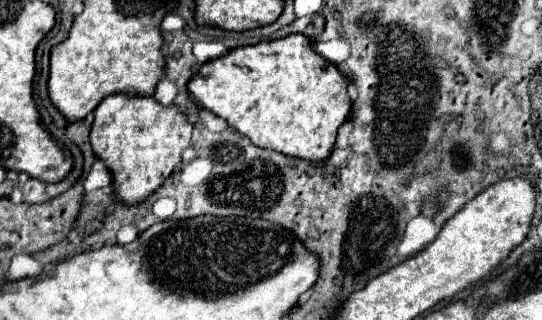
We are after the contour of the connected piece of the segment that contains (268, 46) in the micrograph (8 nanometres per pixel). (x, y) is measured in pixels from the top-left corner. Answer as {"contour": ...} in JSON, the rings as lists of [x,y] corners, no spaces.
{"contour":[[[293,34],[273,42],[241,46],[203,64],[189,82],[189,92],[219,118],[247,136],[255,146],[287,156],[323,162],[329,158],[337,130],[351,116],[347,78],[313,50],[311,40]]]}

